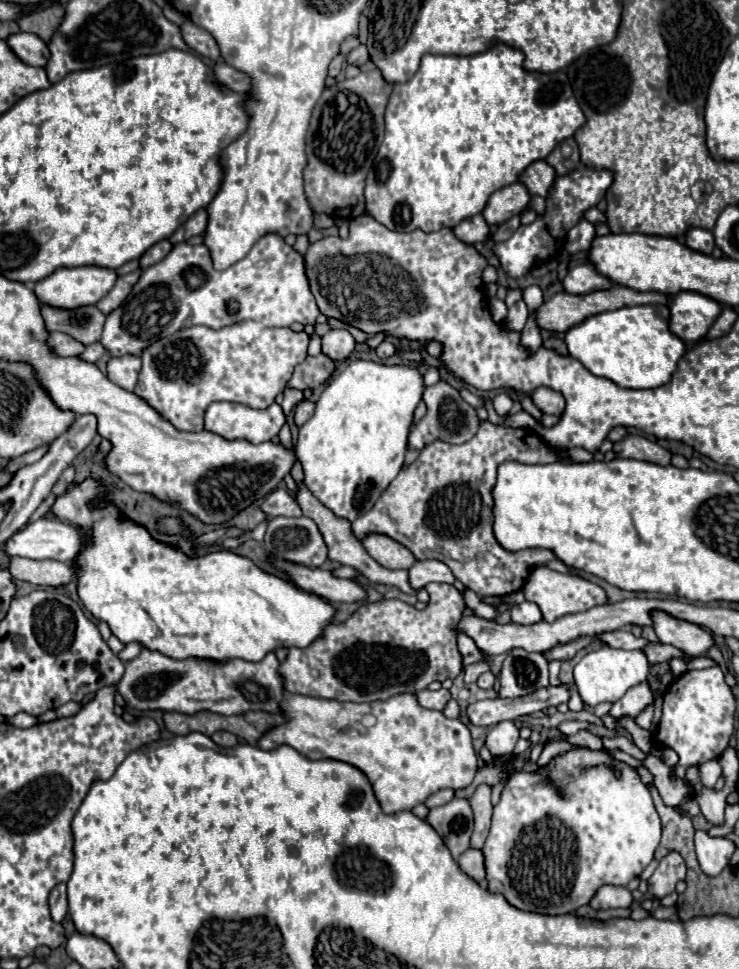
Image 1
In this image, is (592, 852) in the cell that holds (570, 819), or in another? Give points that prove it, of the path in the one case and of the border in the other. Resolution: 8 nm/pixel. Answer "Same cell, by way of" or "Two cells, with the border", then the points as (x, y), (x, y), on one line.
Same cell, by way of (584, 842)

